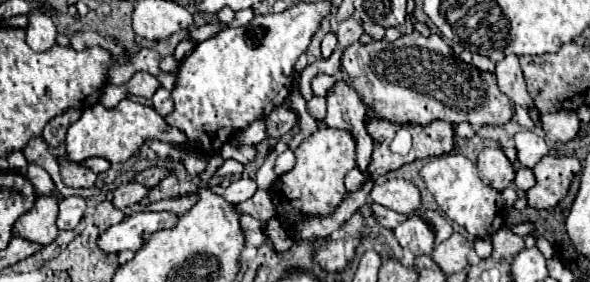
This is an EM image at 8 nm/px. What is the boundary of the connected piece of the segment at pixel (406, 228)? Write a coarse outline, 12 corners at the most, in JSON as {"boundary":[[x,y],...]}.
{"boundary":[[418,215],[394,229],[414,255],[430,255],[434,231]]}

